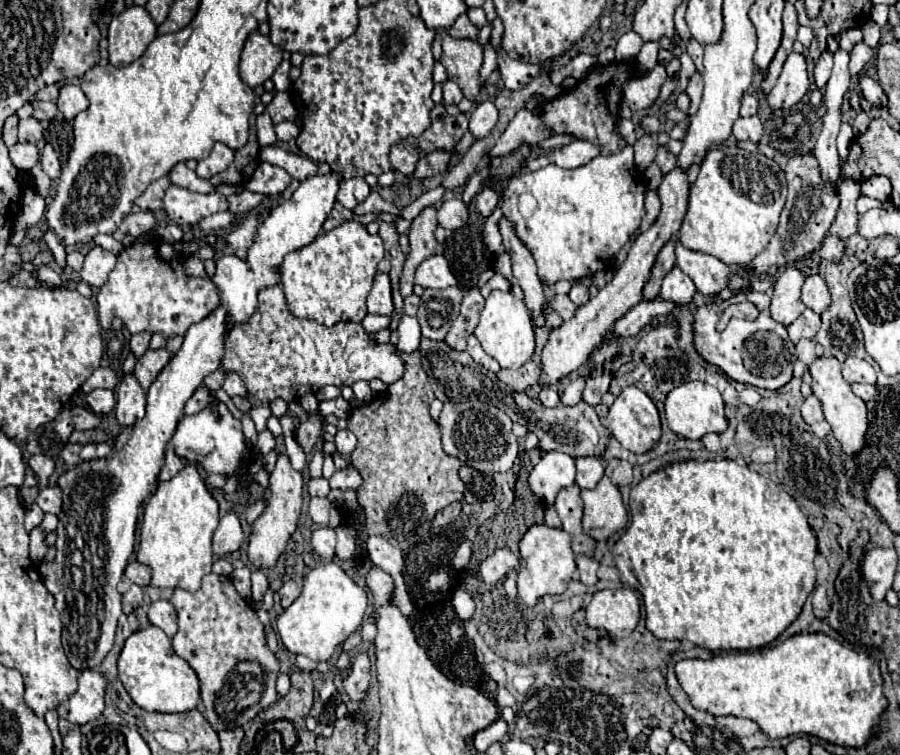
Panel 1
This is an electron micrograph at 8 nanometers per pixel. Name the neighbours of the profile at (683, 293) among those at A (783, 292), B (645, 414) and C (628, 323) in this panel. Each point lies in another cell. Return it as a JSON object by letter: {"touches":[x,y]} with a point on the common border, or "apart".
{"A":"apart","B":"apart","C":{"touches":[669,300]}}

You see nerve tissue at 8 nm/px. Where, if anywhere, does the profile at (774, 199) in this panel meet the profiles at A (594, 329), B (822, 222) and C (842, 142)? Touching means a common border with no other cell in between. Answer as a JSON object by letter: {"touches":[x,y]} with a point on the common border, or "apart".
{"A":{"touches":[686,211]},"B":{"touches":[779,217]},"C":"apart"}

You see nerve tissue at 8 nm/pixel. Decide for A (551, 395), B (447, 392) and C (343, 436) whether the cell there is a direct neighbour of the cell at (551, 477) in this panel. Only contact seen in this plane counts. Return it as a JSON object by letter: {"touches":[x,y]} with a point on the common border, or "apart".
{"A":"apart","B":{"touches":[560,451]},"C":"apart"}

